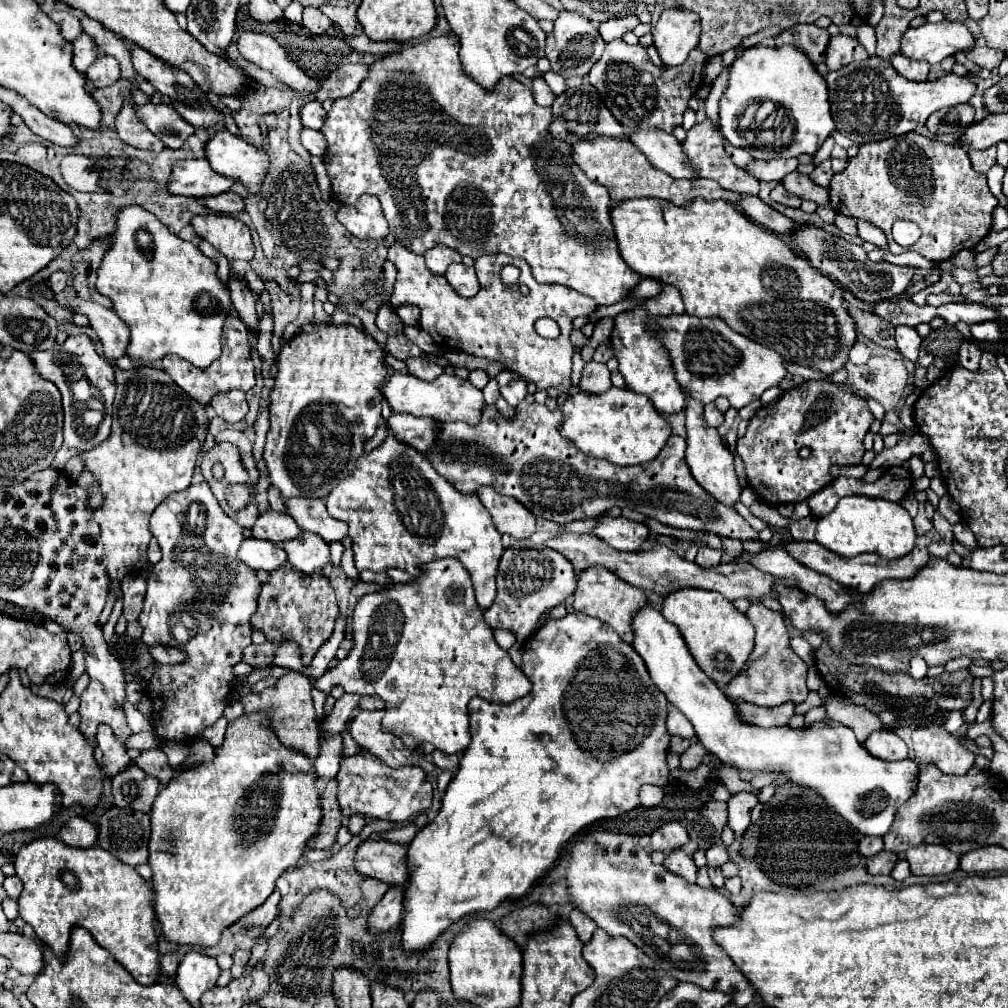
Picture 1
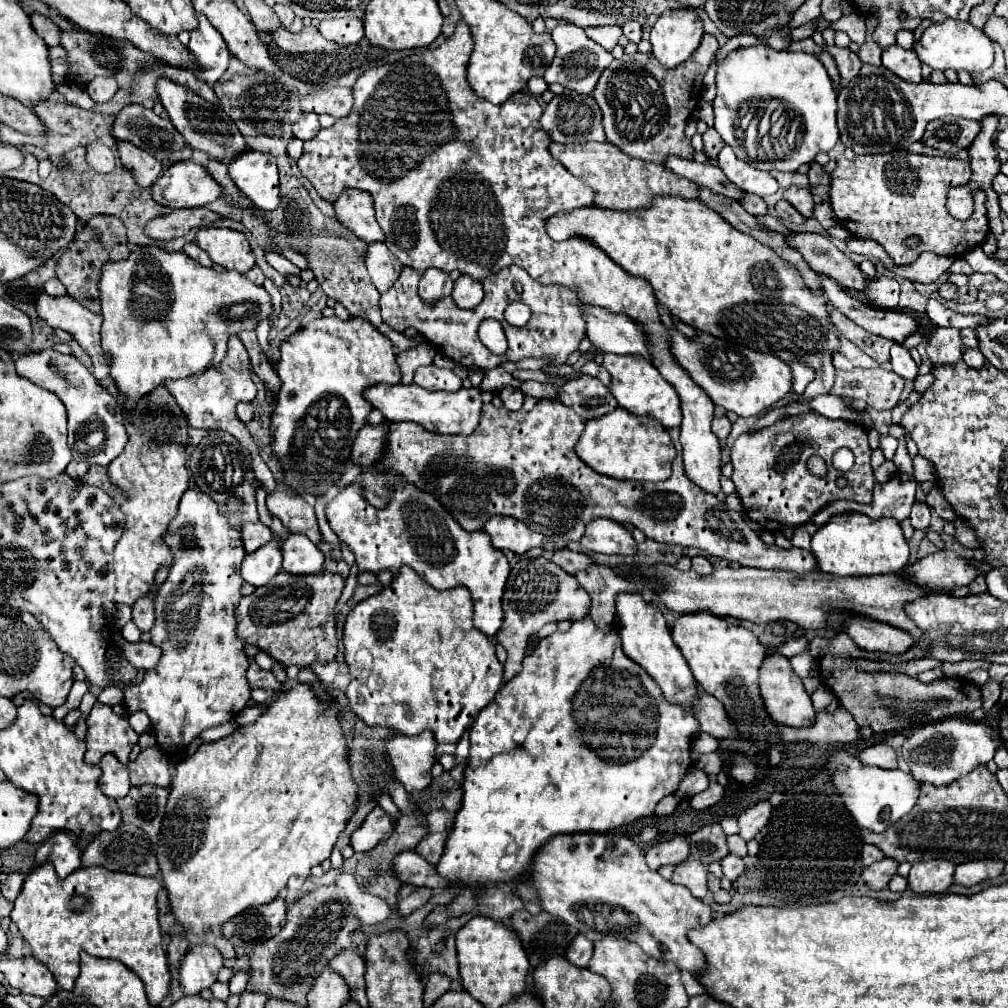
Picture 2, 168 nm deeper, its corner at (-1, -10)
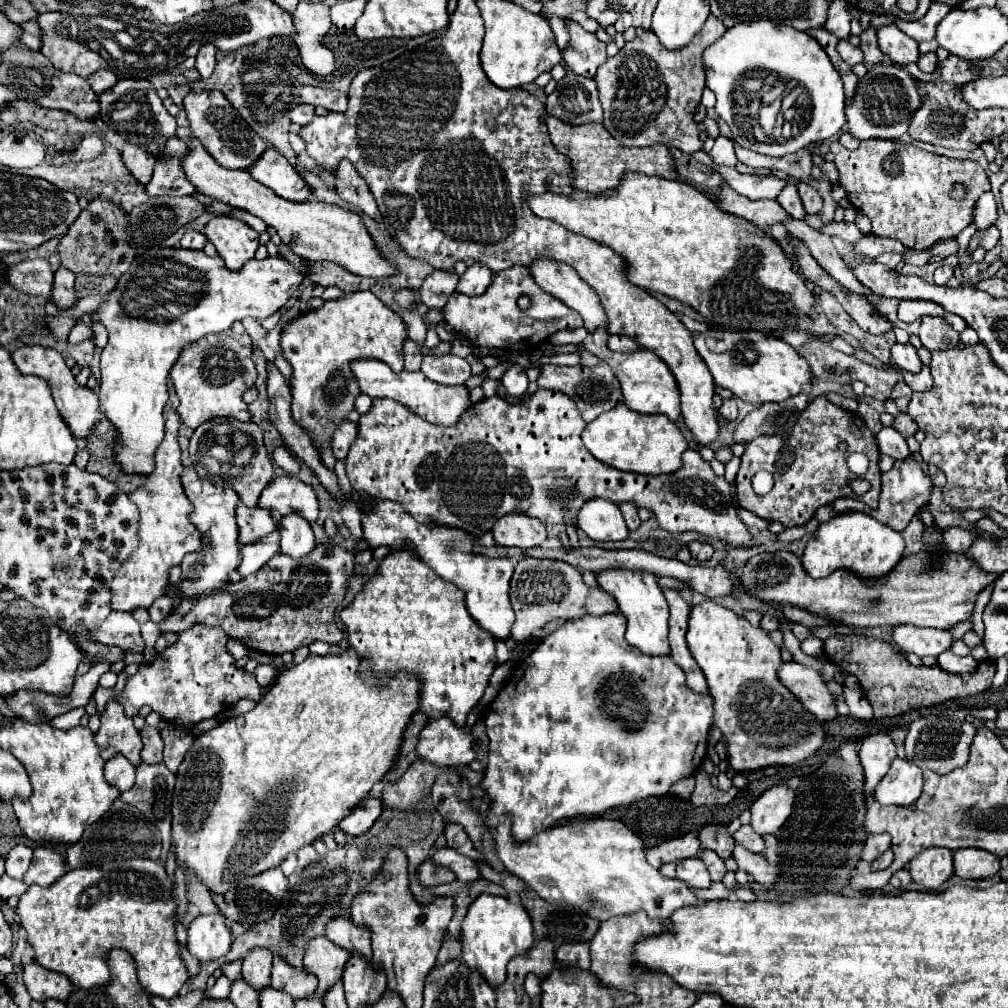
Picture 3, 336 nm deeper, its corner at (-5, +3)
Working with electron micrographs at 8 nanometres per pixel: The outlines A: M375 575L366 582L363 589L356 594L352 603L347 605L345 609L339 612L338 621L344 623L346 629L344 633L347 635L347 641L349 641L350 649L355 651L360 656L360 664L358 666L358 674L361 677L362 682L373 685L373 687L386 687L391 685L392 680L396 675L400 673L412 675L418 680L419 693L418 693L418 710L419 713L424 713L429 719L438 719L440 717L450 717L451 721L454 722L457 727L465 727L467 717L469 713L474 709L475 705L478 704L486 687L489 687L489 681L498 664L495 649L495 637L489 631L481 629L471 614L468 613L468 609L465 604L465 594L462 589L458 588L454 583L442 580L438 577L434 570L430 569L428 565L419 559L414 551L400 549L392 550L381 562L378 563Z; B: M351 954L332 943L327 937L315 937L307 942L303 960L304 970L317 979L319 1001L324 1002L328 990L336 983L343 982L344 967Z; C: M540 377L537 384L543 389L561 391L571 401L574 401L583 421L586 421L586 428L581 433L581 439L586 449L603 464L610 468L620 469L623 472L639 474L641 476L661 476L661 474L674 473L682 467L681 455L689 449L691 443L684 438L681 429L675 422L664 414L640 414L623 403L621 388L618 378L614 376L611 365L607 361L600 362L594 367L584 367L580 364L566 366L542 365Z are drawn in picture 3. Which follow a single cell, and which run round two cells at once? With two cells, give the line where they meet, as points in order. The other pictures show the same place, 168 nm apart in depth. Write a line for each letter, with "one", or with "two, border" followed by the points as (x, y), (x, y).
A: one
B: one
C: two, border (622, 402), (618, 402), (608, 411), (598, 414), (587, 423)

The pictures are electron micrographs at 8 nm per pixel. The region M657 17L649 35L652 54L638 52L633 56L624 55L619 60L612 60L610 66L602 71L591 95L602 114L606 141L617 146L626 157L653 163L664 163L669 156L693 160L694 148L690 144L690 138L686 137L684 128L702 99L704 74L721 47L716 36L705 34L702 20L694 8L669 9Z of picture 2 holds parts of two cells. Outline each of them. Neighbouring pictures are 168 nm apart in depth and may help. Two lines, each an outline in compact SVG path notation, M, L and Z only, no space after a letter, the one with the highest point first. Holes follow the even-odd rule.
M688 7L665 10L657 17L649 35L652 55L665 68L676 68L693 57L702 41L702 20L694 8Z
M708 33L702 37L693 57L676 68L665 68L652 54L640 52L612 60L591 93L602 114L606 141L617 146L626 157L645 162L664 163L669 156L693 160L694 148L684 128L702 99L702 80L719 48L716 36Z

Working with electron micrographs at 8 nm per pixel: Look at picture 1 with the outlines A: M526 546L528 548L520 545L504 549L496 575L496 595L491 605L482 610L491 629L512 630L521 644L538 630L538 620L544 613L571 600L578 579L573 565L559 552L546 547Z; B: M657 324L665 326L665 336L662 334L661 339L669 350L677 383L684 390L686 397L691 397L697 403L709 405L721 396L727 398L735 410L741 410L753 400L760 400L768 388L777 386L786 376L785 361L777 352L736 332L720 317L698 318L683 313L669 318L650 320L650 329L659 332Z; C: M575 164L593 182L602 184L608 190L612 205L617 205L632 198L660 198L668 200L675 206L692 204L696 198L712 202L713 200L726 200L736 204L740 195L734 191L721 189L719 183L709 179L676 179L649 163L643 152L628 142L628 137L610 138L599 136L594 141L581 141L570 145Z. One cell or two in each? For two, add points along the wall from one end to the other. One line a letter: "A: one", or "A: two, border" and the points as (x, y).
A: one
B: one
C: one

